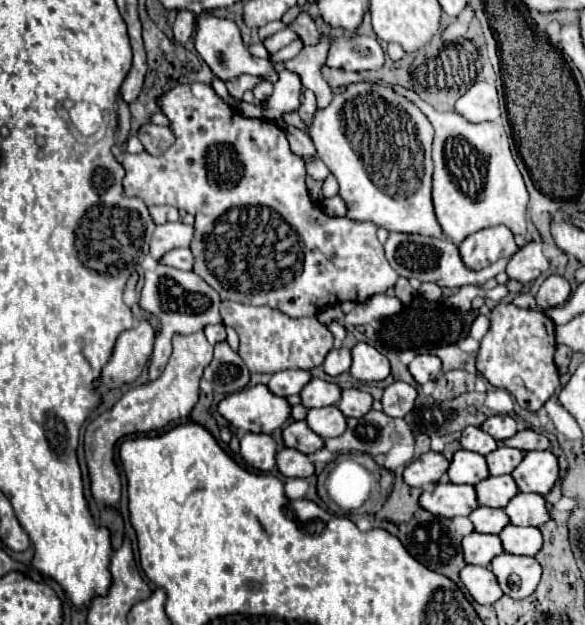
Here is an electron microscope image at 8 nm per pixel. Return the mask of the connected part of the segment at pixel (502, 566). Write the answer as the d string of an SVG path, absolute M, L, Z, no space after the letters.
M499 554L491 562L491 572L497 576L503 594L515 600L531 596L541 580L541 566L533 556Z

